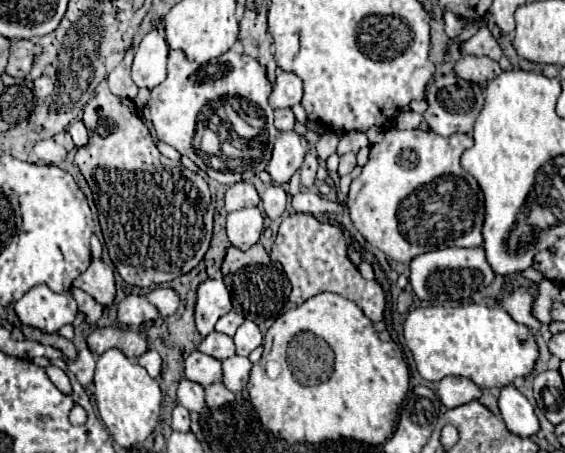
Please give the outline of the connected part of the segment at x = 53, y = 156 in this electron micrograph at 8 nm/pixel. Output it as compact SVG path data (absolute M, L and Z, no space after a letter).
M42 140L34 146L34 152L36 156L42 160L42 162L54 162L54 164L60 164L64 158L66 158L66 148L56 144L54 140Z

